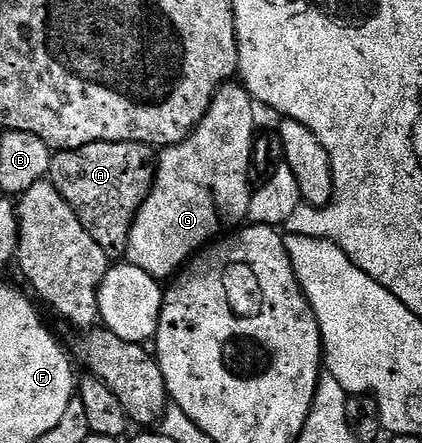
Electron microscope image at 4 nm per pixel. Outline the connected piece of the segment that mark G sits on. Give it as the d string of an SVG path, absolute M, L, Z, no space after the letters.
M243 83L222 85L216 91L210 110L206 110L200 125L181 144L172 144L159 153L156 181L132 224L127 263L146 270L146 274L158 281L167 281L175 277L201 249L248 220L248 207L254 191L253 185L248 185L248 171L252 168L252 139L258 136L252 103L253 98Z

